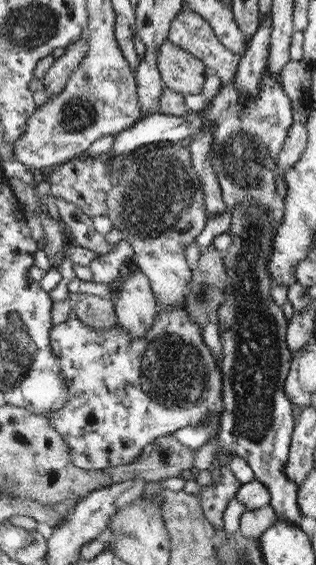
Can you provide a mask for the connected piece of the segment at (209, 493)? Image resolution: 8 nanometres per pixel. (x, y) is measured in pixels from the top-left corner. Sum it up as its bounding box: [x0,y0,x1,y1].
[197,450,241,528]

